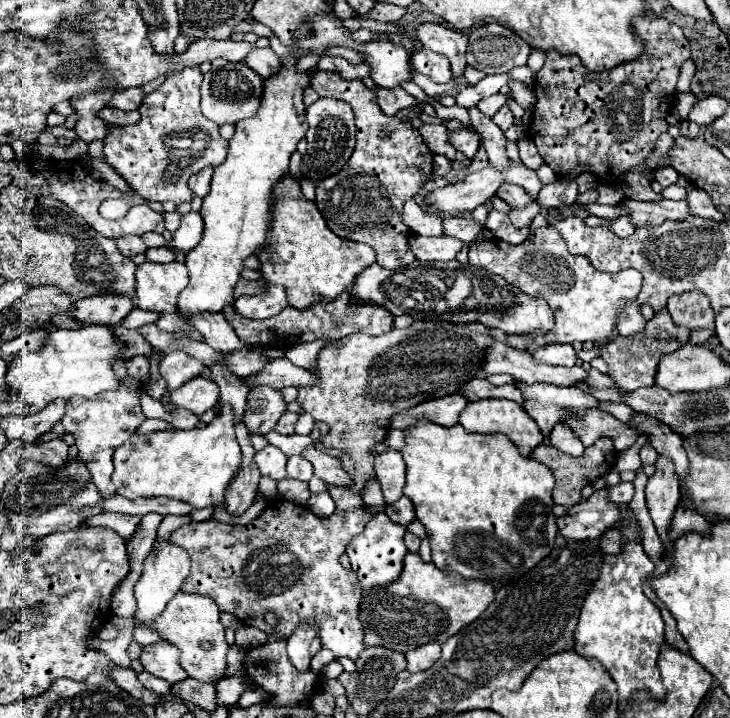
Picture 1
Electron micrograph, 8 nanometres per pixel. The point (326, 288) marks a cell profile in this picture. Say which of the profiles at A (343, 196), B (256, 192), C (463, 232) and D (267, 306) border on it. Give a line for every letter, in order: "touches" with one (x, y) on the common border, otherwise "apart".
A: touches (340, 236)
B: touches (270, 213)
C: apart
D: touches (283, 288)

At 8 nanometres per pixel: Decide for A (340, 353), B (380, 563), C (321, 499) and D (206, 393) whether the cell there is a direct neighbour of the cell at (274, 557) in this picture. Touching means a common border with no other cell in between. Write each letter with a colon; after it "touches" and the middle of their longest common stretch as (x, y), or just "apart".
A: touches (350, 509)
B: touches (363, 528)
C: touches (317, 515)
D: apart

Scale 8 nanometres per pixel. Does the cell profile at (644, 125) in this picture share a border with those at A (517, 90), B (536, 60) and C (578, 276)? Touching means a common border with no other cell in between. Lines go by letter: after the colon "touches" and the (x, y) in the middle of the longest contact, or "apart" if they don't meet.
A: touches (535, 97)
B: touches (543, 63)
C: apart

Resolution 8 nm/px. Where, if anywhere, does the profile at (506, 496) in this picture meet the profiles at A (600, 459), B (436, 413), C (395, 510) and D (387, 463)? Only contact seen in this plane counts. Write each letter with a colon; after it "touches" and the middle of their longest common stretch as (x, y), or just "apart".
A: touches (551, 474)
B: touches (431, 422)
C: touches (412, 504)
D: touches (405, 472)

